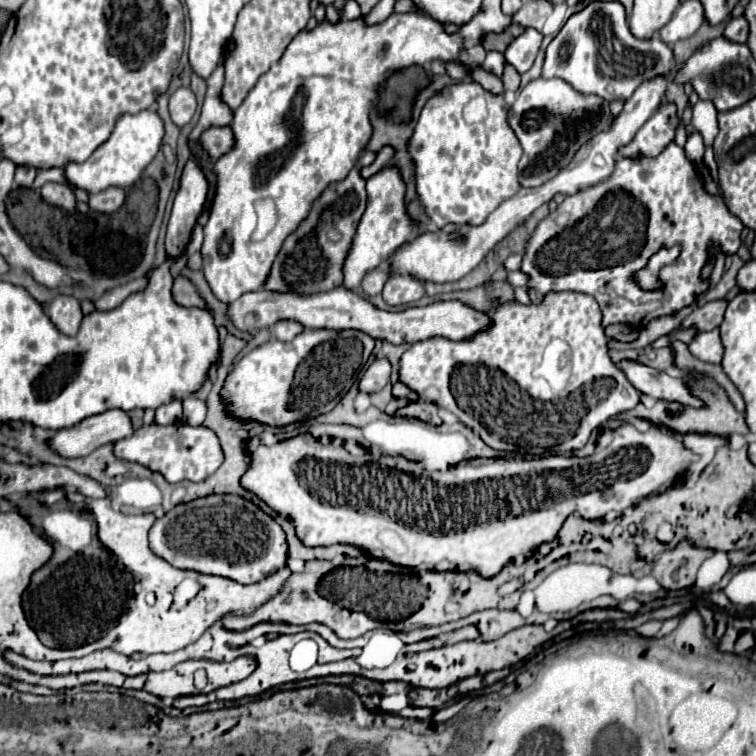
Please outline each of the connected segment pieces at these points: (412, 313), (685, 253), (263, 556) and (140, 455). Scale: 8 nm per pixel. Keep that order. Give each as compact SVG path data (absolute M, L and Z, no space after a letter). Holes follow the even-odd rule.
M335 287L331 291L315 293L315 295L295 295L295 293L277 293L277 291L253 291L241 295L237 301L227 305L227 315L239 331L259 331L265 327L273 327L277 321L293 319L299 321L305 329L359 329L373 339L383 339L395 345L415 343L431 337L447 337L451 341L463 341L475 337L479 331L487 331L491 325L491 317L487 313L475 311L461 301L439 301L427 307L411 307L405 311L389 313L373 307L359 293L349 291L345 287Z
M671 143L659 157L653 159L619 159L609 179L565 197L557 211L545 217L527 241L521 271L529 277L529 291L533 289L539 295L547 295L551 291L579 291L593 295L603 313L603 327L623 323L641 331L651 319L677 315L683 307L689 307L697 295L705 293L711 285L711 279L701 277L703 267L719 251L723 255L735 255L741 247L741 231L743 223L739 223L739 219L727 211L723 197L705 193L695 165L687 159L681 147ZM673 245L679 245L681 253L675 263L665 265L659 271L661 287L643 291L633 279L635 271L647 267L647 259L655 255L655 251Z
M209 495L173 507L151 527L149 547L177 569L219 575L243 585L265 579L287 561L283 529L255 503L239 495Z
M187 423L173 425L143 425L127 439L115 443L115 457L131 463L139 463L151 471L161 473L169 483L193 481L199 483L213 475L223 463L223 449L217 435L207 427L191 427Z

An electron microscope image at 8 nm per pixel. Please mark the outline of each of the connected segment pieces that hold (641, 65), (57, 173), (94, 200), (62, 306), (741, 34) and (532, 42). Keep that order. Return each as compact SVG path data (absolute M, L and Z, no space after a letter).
M591 1L587 7L573 13L547 45L541 77L561 77L579 93L593 93L613 101L629 99L643 81L655 75L667 75L671 79L673 73L673 51L657 33L649 39L639 39L631 33L625 7L619 1Z
M43 169L43 171L39 171L39 175L37 175L35 183L33 183L33 189L39 189L47 181L55 181L55 183L63 183L63 185L71 187L71 183L67 183L67 179L65 179L61 169Z
M109 187L109 189L101 191L101 193L89 195L89 203L87 203L87 205L89 205L93 211L99 211L99 213L113 213L113 209L117 211L117 209L121 207L123 199L125 199L123 189L119 189L119 187Z
M57 295L49 305L49 319L55 323L55 327L59 327L59 331L73 337L83 319L79 299L71 295Z
M743 15L741 17L733 17L733 19L727 21L725 33L723 33L725 39L729 39L733 43L745 43L747 35L749 35L749 23L747 23L747 19Z
M527 27L505 51L505 59L519 71L519 73L525 73L527 69L531 69L535 57L537 57L537 51L541 47L541 41L543 41L543 35L533 29L533 27Z

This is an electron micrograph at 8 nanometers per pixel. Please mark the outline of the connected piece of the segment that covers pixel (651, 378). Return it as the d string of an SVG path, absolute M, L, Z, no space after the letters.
M623 359L617 367L627 375L631 385L643 395L663 399L669 403L681 403L685 407L703 407L703 401L691 393L687 379L671 377L663 371L655 371L643 363L635 363L631 359Z

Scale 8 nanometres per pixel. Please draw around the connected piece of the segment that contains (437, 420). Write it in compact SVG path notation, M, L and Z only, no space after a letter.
M417 401L417 403L409 403L401 409L397 409L393 415L397 417L413 417L431 425L441 425L441 417L439 417L439 407L435 403L425 403L425 401Z

